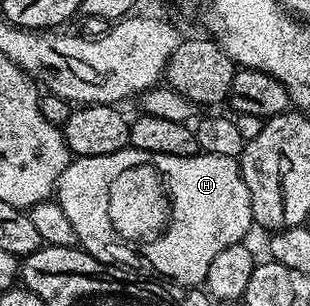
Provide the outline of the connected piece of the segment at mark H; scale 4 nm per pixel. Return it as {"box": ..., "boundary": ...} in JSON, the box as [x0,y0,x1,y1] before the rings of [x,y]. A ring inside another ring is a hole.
{"box":[54,147,253,287],"boundary":[[[125,147],[114,151],[110,155],[98,155],[97,157],[76,157],[69,160],[66,171],[56,184],[54,200],[66,211],[66,219],[74,226],[79,248],[88,253],[94,259],[103,261],[106,265],[120,267],[136,267],[141,261],[144,265],[149,265],[153,274],[167,279],[169,282],[185,287],[200,287],[204,285],[206,275],[210,271],[210,263],[214,263],[214,258],[218,251],[222,251],[227,245],[239,245],[245,240],[248,228],[253,228],[252,204],[250,203],[250,191],[246,191],[246,183],[240,174],[240,162],[235,157],[226,155],[210,155],[209,153],[198,152],[193,157],[179,157],[178,155],[166,155],[165,153],[151,153],[150,151],[138,151],[131,147]]]}

